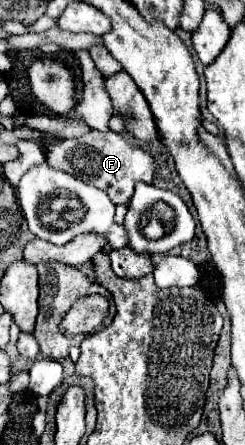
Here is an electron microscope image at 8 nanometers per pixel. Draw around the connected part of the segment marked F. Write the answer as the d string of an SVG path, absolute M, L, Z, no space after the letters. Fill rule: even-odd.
M91 130L89 134L77 140L57 140L47 150L47 162L57 170L73 174L79 180L105 190L113 204L127 204L133 196L133 186L137 182L153 184L153 180L159 174L159 164L151 150L135 146L133 142L125 140L121 134L115 134L111 130L109 132Z

